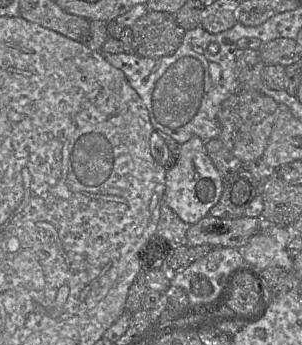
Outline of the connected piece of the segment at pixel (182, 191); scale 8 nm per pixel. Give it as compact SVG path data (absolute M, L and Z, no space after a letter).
M191 137L180 145L174 164L167 166L163 202L185 223L195 224L208 215L222 192L223 179L205 151L205 141Z

